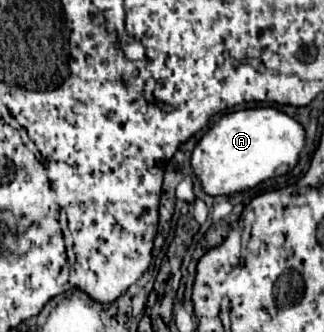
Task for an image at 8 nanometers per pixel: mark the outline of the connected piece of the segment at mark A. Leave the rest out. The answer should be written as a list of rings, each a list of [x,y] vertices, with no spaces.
[[[260,106],[236,110],[224,114],[196,144],[192,152],[192,170],[206,194],[228,196],[250,190],[268,178],[292,170],[304,150],[304,142],[304,126],[276,108]]]

